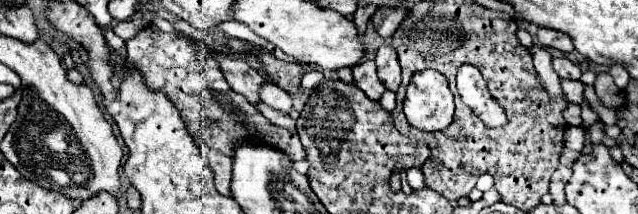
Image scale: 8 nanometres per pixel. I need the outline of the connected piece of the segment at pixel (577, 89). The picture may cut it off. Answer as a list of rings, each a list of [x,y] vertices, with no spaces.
[[[563,80],[563,94],[569,102],[575,102],[575,104],[581,104],[585,100],[583,98],[583,84],[575,82],[575,80]]]

